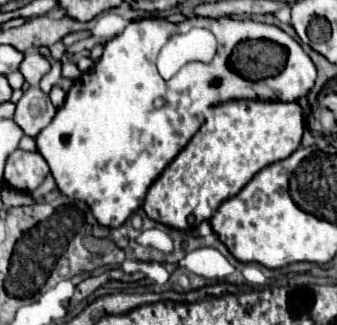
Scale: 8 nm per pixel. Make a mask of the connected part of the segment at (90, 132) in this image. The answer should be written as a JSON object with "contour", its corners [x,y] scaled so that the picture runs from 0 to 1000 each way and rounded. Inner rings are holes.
{"contour":[[[573,52],[543,71],[501,71],[484,58],[401,65],[383,71],[353,114],[329,120],[282,206],[217,255],[193,317],[169,335],[163,366],[110,409],[104,440],[110,465],[145,502],[181,594],[252,618],[300,692],[353,698],[407,649],[442,569],[602,385],[602,342],[614,329],[709,298],[881,311],[923,280],[935,243],[941,218],[923,175],[875,120],[816,77],[745,58],[703,65],[685,52]],[[567,83],[608,83],[650,120],[644,169],[620,200],[549,200],[507,249],[490,249],[466,225],[460,182],[513,108],[555,102]],[[715,120],[798,120],[858,157],[840,218],[816,237],[769,249],[715,237],[733,292],[709,292],[709,243],[668,243],[674,182]],[[780,249],[798,249],[786,262],[816,280],[780,280]],[[466,298],[490,305],[490,323],[472,335],[454,323]]]}

